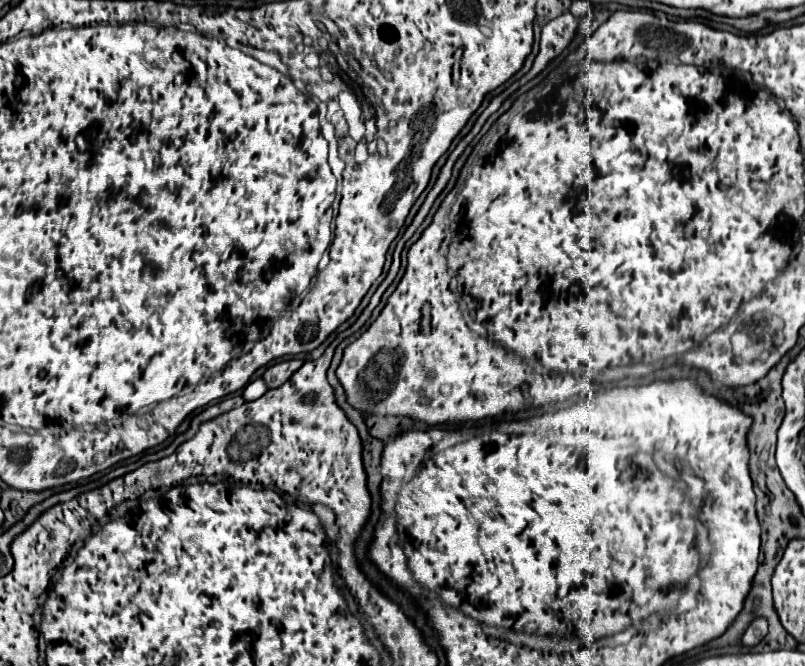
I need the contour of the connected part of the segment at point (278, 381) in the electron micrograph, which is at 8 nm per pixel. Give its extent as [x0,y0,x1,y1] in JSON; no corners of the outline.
[268,360,302,390]

